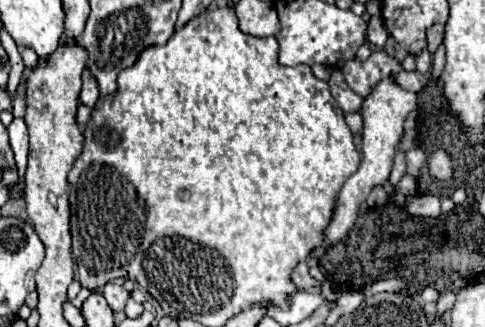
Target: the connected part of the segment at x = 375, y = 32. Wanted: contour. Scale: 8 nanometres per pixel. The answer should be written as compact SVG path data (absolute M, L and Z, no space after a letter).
M372 16L372 18L370 18L366 36L368 36L368 40L370 40L374 46L378 46L378 48L382 48L382 46L386 44L388 34L386 34L386 30L384 30L384 24L382 24L382 18L380 18L380 16Z

